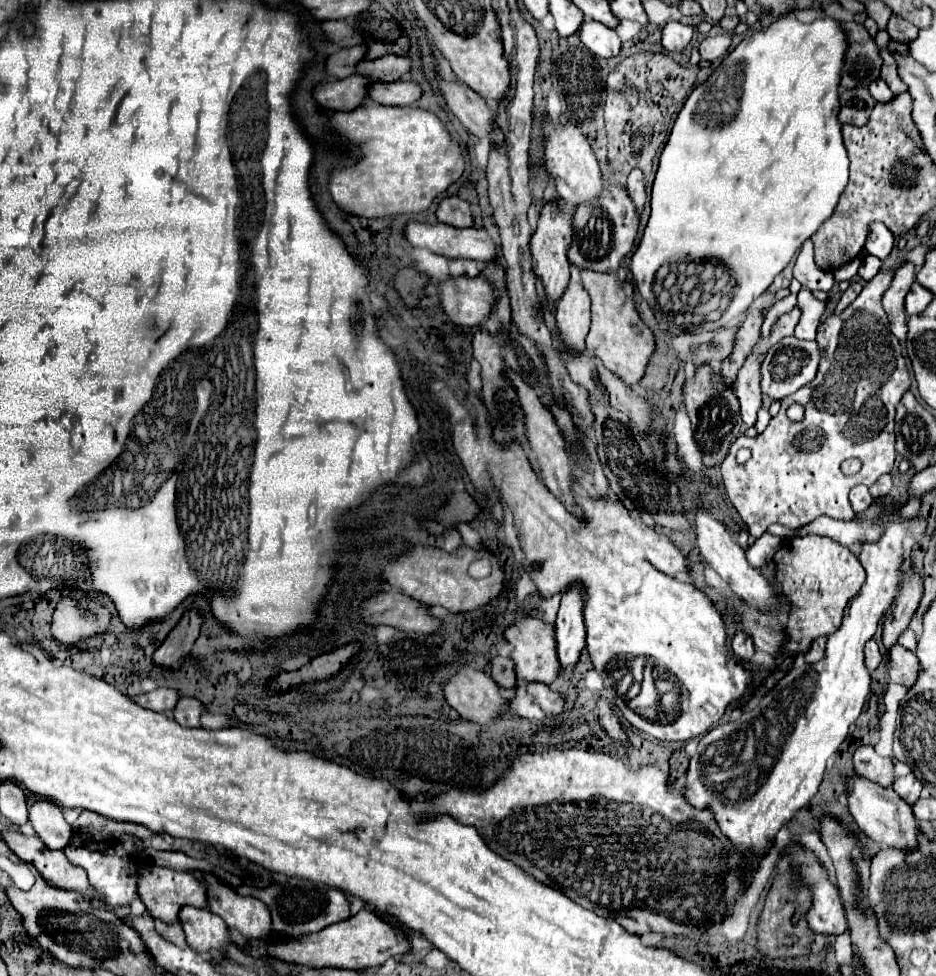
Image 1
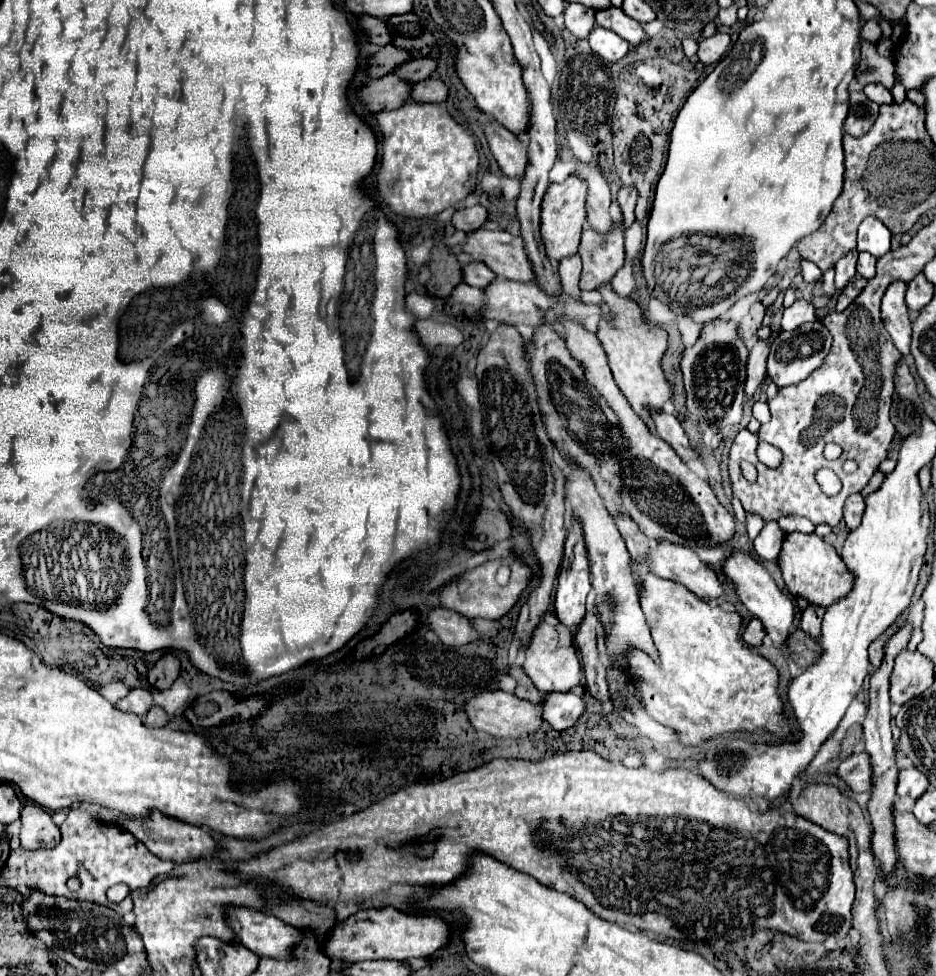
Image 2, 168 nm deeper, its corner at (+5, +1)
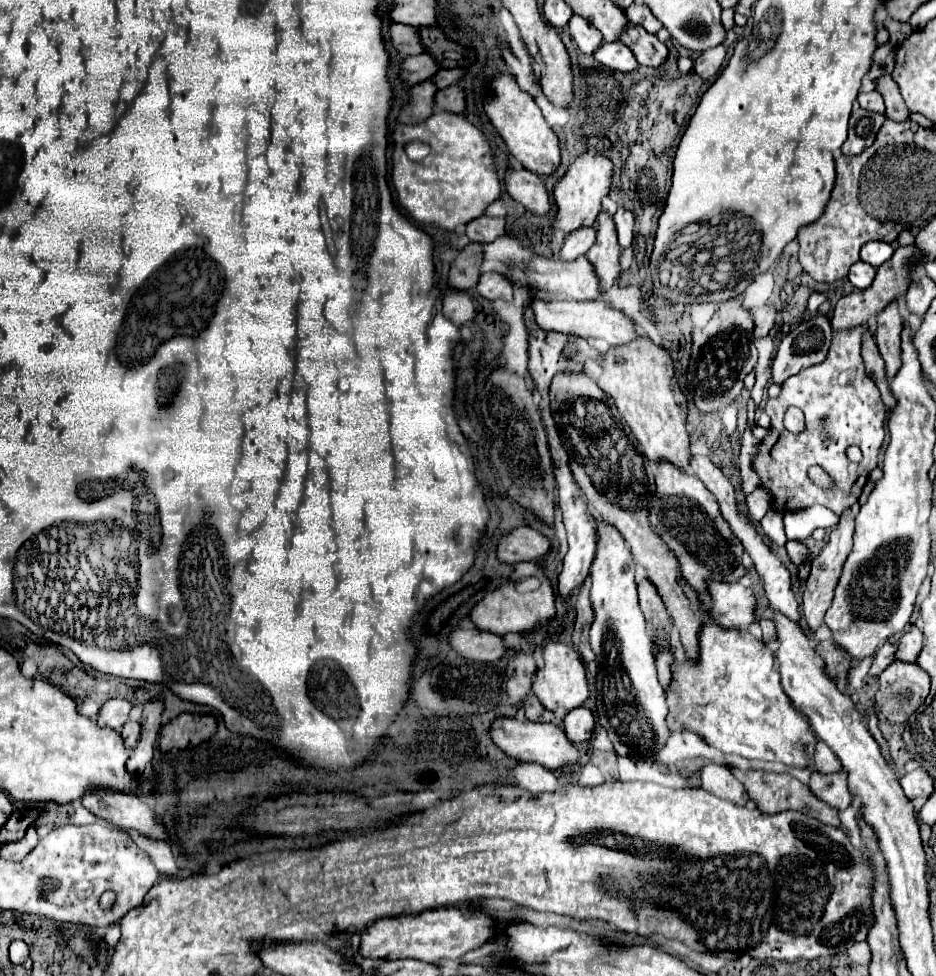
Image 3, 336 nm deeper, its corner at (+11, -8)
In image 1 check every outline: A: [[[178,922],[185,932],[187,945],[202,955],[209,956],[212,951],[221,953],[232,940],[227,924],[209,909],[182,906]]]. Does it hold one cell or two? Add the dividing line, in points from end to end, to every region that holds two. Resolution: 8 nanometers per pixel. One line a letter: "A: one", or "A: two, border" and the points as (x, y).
A: one

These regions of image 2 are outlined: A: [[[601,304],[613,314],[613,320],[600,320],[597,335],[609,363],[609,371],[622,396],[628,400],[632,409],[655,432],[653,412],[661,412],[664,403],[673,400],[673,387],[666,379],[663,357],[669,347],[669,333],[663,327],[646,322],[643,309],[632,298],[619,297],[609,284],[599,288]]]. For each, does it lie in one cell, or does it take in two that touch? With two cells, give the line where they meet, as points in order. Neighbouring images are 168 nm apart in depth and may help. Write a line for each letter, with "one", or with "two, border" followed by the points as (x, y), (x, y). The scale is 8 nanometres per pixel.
A: one

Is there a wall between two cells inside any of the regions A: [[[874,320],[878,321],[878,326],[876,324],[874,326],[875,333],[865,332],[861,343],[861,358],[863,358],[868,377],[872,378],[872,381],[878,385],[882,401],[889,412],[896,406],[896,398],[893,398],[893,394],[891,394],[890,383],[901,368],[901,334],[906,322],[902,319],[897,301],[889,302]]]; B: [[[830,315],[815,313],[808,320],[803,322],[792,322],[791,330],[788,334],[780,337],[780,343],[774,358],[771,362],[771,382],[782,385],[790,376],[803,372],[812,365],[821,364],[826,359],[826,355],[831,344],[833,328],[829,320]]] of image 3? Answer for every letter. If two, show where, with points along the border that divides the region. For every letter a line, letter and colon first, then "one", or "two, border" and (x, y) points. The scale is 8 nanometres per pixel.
A: two, border (873, 333), (873, 340), (883, 359), (885, 375), (889, 383)
B: one

